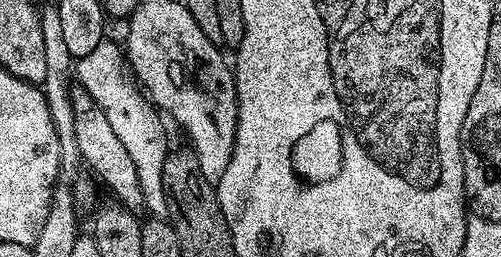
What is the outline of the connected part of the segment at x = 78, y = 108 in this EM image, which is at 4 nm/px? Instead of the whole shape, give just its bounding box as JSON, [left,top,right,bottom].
[70,87,145,214]

